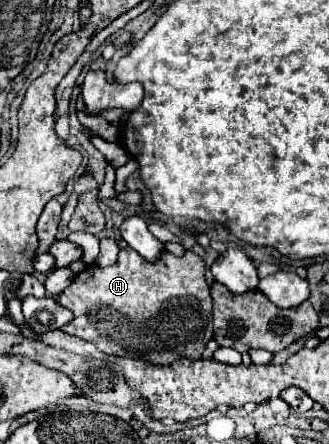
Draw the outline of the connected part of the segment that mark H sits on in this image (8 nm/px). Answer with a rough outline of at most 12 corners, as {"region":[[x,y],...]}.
{"region":[[123,248],[53,296],[61,330],[149,364],[213,338],[205,260]]}

